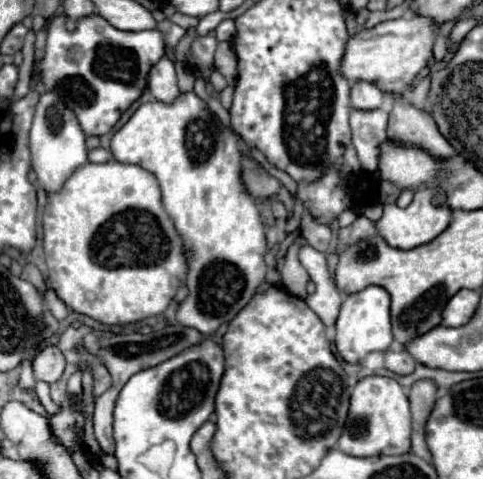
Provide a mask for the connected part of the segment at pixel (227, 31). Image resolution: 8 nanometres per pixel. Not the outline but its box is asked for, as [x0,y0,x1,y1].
[215,18,233,40]

